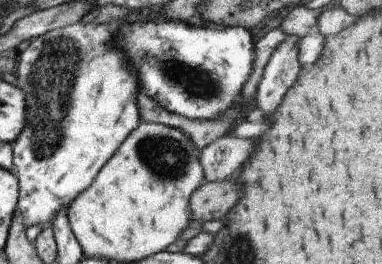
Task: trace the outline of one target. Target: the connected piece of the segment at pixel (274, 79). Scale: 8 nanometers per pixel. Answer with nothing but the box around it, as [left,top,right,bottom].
[256,35,301,115]

